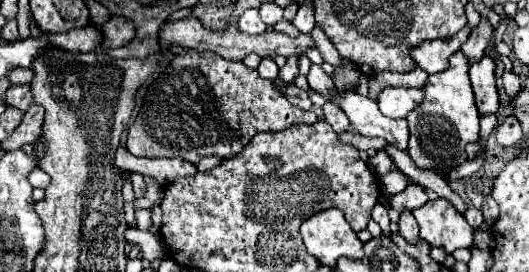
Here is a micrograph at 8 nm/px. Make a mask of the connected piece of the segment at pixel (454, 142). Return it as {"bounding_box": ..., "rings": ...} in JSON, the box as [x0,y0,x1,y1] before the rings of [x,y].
{"bounding_box":[406,52,480,172],"rings":[[[462,52],[450,58],[450,68],[438,74],[432,74],[424,86],[424,102],[412,110],[406,120],[410,126],[410,146],[408,154],[416,166],[426,170],[450,172],[456,166],[468,160],[466,144],[480,138],[480,114],[476,110],[470,78],[468,78],[468,60]]]}

